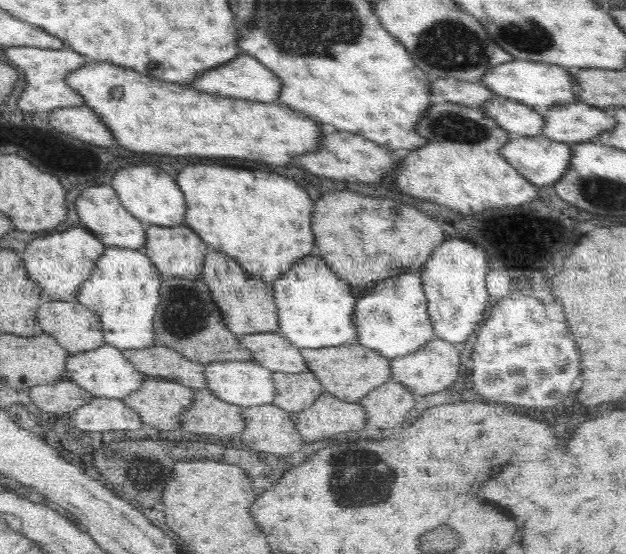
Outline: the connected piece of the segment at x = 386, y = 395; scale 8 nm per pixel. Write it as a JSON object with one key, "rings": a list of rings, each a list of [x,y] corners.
{"rings":[[[394,380],[379,385],[366,396],[359,400],[366,410],[366,421],[380,429],[400,425],[404,421],[406,409],[410,411],[412,407],[418,407],[416,405],[418,397],[414,397],[410,389]]]}

